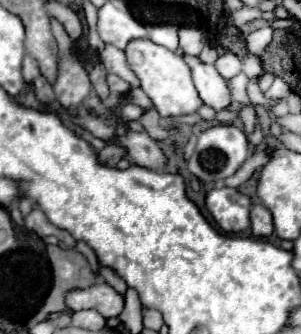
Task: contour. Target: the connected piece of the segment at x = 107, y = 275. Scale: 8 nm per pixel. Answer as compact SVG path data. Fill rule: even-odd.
M98 265L98 273L100 273L100 279L106 281L108 285L112 285L118 293L126 293L126 283L112 269L108 269L104 265Z

